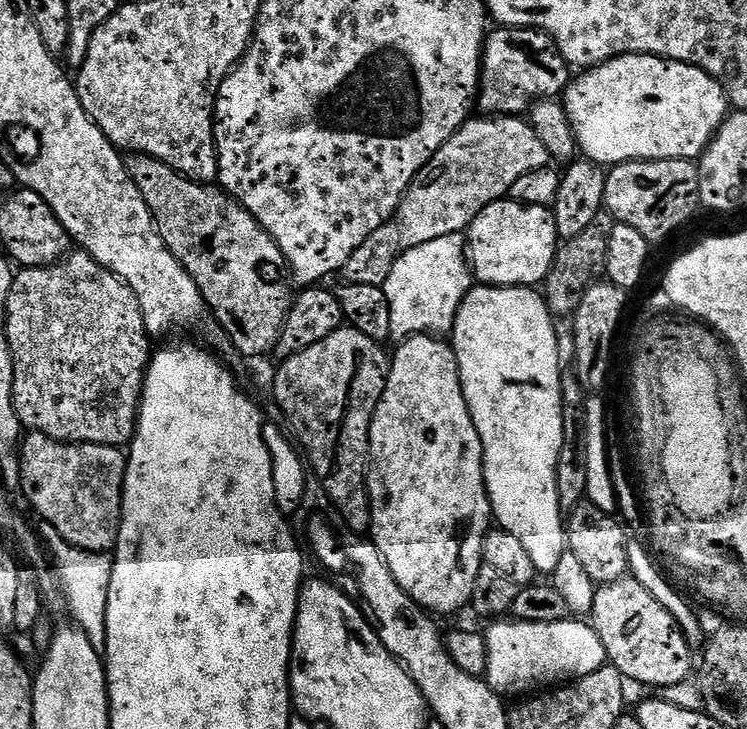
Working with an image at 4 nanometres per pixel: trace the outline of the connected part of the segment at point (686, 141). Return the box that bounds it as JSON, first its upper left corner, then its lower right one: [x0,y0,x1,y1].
[562,54,730,166]

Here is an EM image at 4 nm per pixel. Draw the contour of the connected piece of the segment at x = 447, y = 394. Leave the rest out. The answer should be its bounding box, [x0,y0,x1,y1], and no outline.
[368,334,493,613]

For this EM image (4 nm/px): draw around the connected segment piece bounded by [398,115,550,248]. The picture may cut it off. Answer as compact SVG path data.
M501 116L475 120L469 118L464 121L459 130L440 147L430 158L427 166L421 170L412 184L404 191L398 209L398 223L400 225L400 239L407 247L422 246L422 242L434 242L434 238L449 236L455 232L463 233L496 200L508 196L510 186L522 178L522 174L530 174L530 170L549 167L550 157L546 146L538 138L527 119L516 116Z

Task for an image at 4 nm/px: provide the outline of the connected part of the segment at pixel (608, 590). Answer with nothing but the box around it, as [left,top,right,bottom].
[590,578,694,688]

